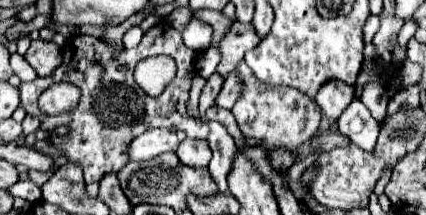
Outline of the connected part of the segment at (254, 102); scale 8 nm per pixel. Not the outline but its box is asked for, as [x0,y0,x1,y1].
[231,62,321,150]

